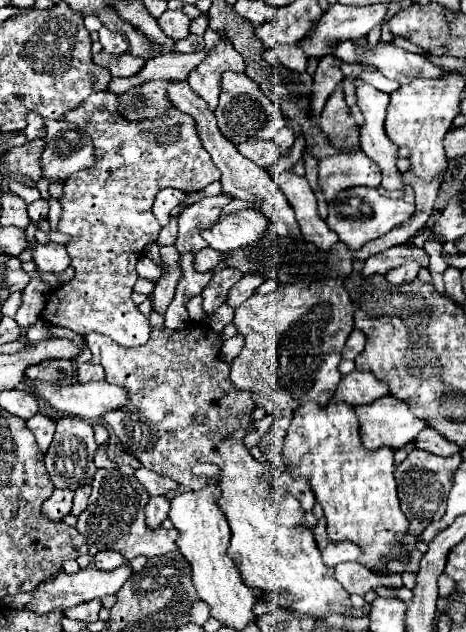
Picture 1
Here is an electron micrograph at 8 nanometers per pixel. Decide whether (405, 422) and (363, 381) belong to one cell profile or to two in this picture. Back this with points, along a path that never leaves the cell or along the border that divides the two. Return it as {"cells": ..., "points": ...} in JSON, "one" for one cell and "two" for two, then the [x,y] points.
{"cells":"two","points":[[356,407],[366,406],[367,404],[371,405],[375,400],[379,400],[379,398],[382,398],[383,396],[390,395]]}

